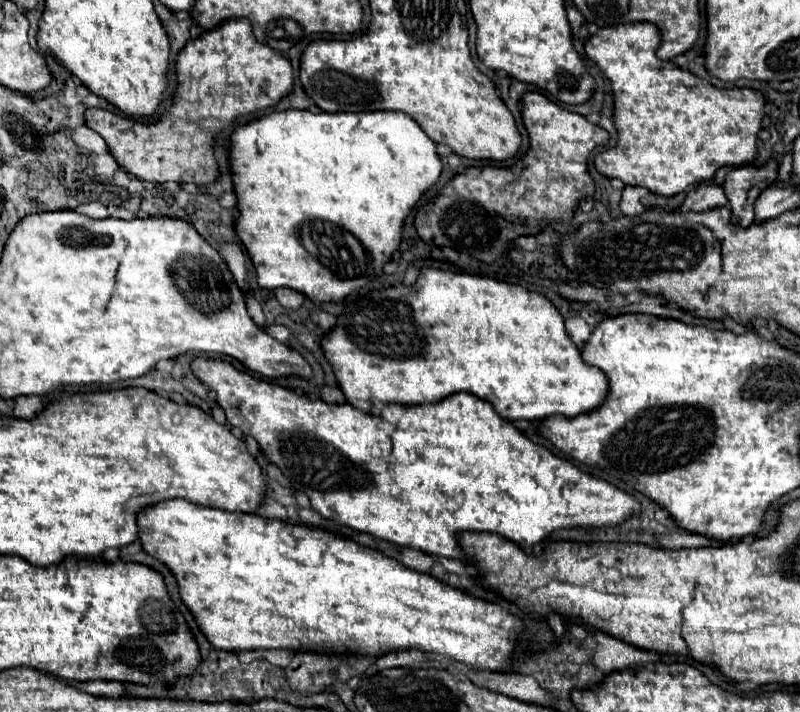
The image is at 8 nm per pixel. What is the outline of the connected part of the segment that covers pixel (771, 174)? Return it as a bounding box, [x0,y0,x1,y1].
[723,160,779,228]

